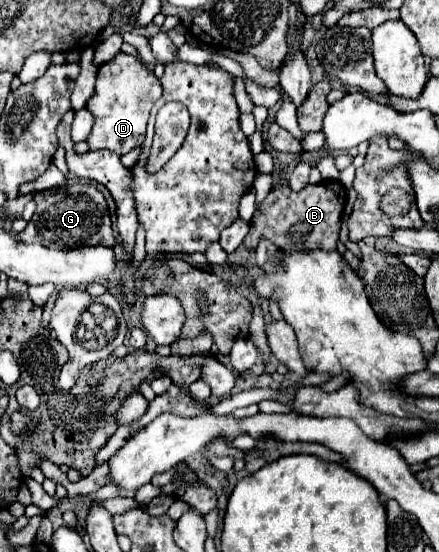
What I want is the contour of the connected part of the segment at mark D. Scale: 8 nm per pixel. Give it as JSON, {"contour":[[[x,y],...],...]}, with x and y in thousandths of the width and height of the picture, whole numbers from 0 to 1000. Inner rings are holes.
{"contour":[[[267,96],[262,107],[226,121],[216,165],[198,183],[198,197],[216,212],[207,245],[198,248],[203,270],[248,270],[267,281],[285,281],[308,266],[321,266],[330,255],[330,230],[344,205],[349,187],[367,176],[367,150],[353,132],[312,111],[303,100]]]}

